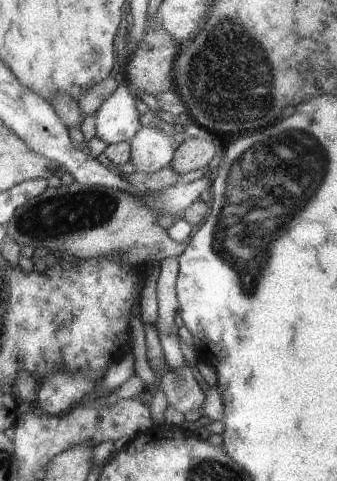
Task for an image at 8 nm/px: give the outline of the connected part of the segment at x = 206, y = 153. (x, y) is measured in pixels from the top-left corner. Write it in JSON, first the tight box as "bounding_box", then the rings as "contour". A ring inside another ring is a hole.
{"bounding_box":[170,138,218,175],"contour":[[[189,138],[175,149],[170,165],[181,175],[204,169],[216,156],[218,146],[215,139]]]}

